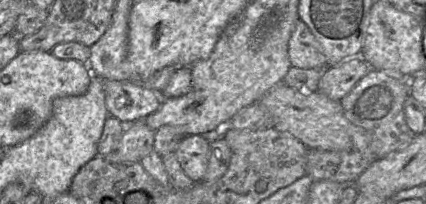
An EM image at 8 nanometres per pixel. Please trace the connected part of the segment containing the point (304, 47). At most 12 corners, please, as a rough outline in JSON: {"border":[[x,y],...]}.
{"border":[[298,20],[288,42],[292,67],[323,70],[327,60]]}

